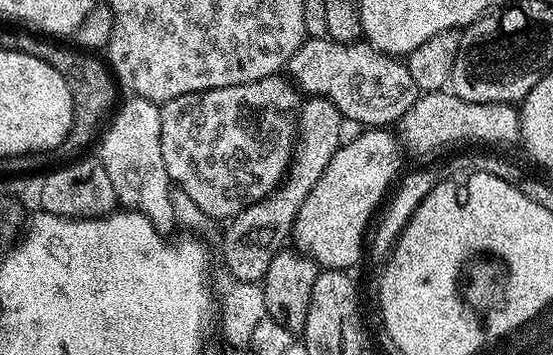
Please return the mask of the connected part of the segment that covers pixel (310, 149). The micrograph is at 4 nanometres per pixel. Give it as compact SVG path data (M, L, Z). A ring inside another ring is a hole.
M327 96L309 97L301 105L298 111L296 144L292 147L288 173L276 189L235 214L225 225L228 227L224 230L223 269L236 281L259 283L266 276L266 268L270 268L270 260L274 260L277 252L289 241L298 208L306 200L306 196L310 196L314 184L322 180L326 164L330 164L334 152L342 144L340 122L342 123L342 115Z

